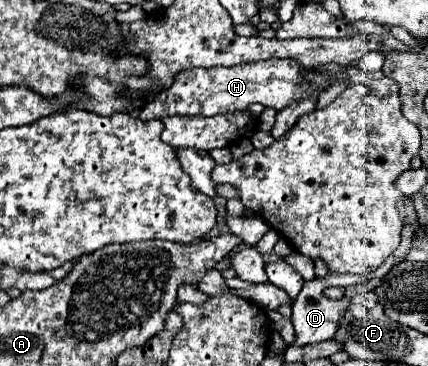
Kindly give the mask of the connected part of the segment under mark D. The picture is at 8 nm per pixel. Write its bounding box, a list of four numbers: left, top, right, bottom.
[291,273,365,347]

